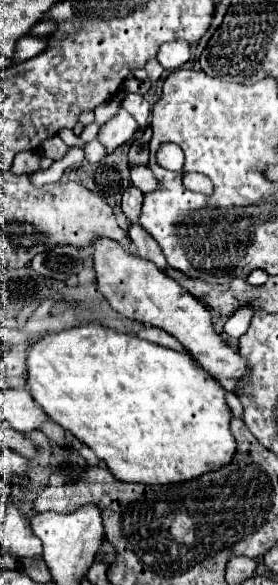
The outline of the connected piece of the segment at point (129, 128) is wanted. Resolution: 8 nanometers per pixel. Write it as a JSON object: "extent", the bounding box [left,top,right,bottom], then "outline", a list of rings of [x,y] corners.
{"extent":[97,106,137,152],"outline":[[[119,106],[117,114],[107,124],[101,126],[97,138],[101,140],[101,144],[105,144],[107,152],[113,152],[117,146],[131,140],[135,132],[137,132],[137,122],[131,118],[131,114],[127,114],[127,110]]]}

